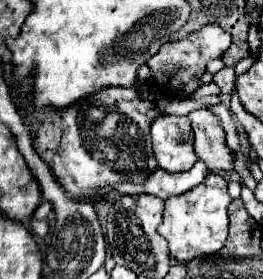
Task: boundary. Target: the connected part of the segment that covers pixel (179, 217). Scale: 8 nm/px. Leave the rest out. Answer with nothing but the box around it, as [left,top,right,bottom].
[159,173,231,261]

